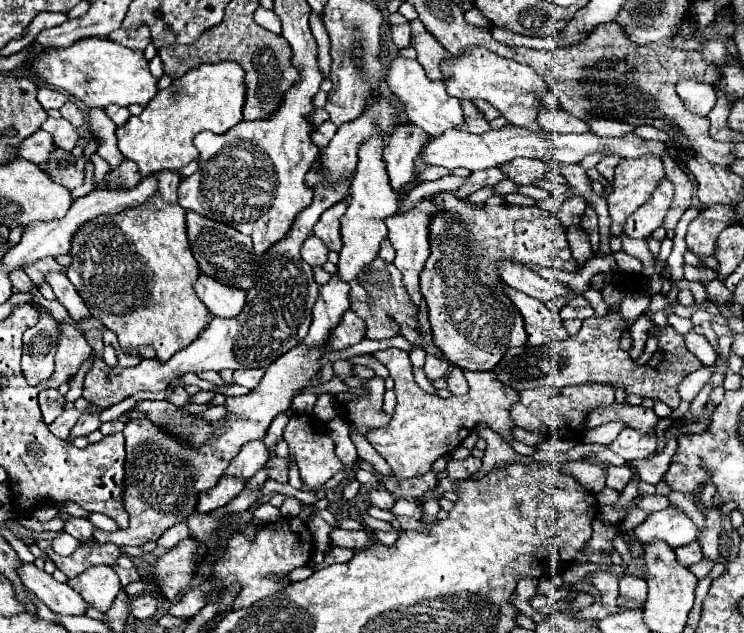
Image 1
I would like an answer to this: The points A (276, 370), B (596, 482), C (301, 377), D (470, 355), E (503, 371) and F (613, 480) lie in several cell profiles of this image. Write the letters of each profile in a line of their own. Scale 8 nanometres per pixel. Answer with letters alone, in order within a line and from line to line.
A C
B
D
E
F

